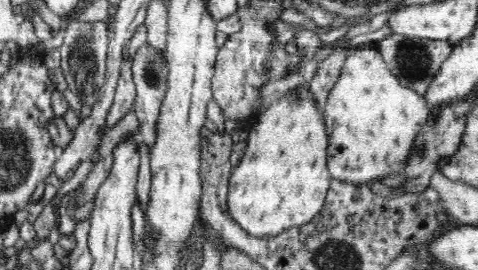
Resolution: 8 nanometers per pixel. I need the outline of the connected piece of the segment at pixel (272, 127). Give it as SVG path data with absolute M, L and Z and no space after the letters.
M309 87L304 94L289 90L255 118L247 139L244 156L231 169L228 183L227 205L232 221L241 230L258 239L278 237L283 231L312 222L322 210L332 182L327 169L328 135L323 121L324 112L318 110Z

